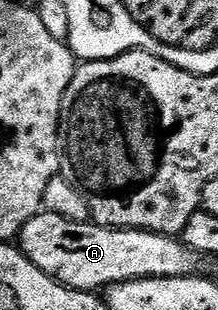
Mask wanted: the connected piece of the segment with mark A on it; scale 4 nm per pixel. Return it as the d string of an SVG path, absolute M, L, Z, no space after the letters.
M41 212L22 228L18 248L46 276L71 290L100 292L105 288L139 278L191 278L202 262L179 237L156 234L153 230L126 230L98 226L95 222L66 220Z

